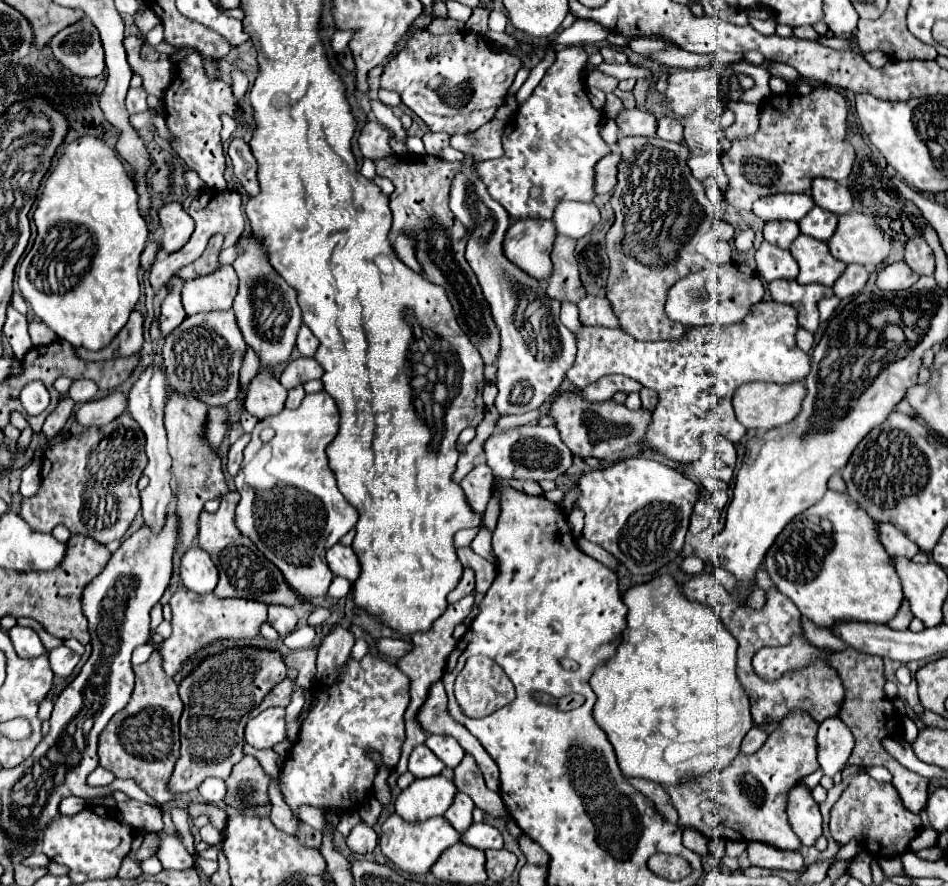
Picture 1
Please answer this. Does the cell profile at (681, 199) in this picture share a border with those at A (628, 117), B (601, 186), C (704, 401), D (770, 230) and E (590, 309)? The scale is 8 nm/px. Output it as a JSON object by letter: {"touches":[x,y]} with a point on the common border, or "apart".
{"A":{"touches":[637,135]},"B":{"touches":[617,169]},"C":{"touches":[650,340]},"D":"apart","E":{"touches":[612,310]}}

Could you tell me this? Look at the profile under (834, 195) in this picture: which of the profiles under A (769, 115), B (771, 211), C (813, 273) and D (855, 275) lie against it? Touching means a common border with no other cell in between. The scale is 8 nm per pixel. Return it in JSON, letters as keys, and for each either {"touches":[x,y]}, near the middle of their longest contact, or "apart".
{"A":{"touches":[820,176]},"B":{"touches":[812,199]},"C":"apart","D":"apart"}

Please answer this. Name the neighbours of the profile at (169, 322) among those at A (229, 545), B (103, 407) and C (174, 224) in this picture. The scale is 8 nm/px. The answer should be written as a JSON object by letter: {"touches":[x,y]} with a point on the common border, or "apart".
{"A":"apart","B":"apart","C":"apart"}

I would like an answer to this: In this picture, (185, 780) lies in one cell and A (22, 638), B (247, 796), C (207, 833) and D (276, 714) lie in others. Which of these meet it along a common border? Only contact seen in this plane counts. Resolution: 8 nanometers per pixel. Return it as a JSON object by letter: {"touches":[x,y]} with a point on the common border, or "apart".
{"A":"apart","B":{"touches":[232,768]},"C":"apart","D":{"touches":[244,731]}}

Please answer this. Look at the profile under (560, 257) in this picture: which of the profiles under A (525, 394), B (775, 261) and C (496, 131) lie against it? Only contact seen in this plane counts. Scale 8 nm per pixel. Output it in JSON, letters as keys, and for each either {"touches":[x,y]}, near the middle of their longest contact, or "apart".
{"A":{"touches":[550,296]},"B":"apart","C":"apart"}

